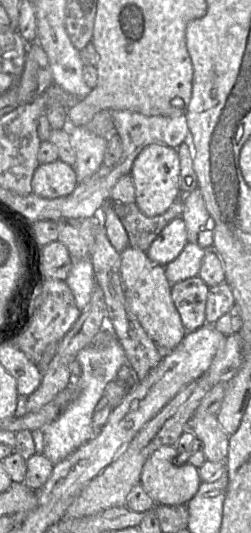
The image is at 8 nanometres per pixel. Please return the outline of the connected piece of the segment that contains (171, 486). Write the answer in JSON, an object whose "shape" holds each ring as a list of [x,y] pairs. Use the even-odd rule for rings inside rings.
{"shape":[[[162,446],[146,460],[139,483],[156,505],[186,505],[197,493],[201,484],[198,469],[183,457],[175,446]]]}

